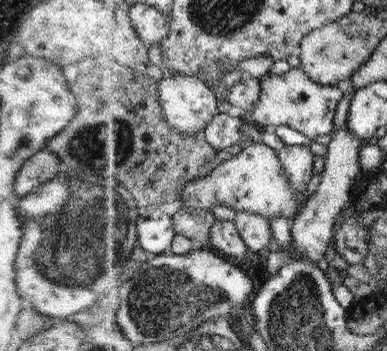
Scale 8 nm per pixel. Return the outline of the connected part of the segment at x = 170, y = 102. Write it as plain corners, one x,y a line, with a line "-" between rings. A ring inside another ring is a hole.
182,74
181,76
168,75
162,80
160,86
160,101
164,108
167,122
176,128
177,132
194,137
208,128
210,122
221,112
219,110
219,99
212,86
202,78

